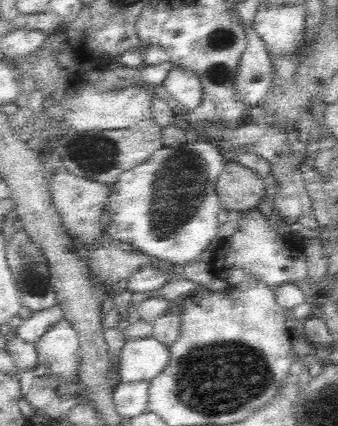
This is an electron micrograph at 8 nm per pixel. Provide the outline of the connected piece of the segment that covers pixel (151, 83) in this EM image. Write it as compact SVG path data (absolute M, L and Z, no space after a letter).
M160 63L160 65L148 65L138 69L138 75L130 79L120 79L118 75L114 75L114 67L106 67L104 69L104 77L98 81L100 89L124 89L128 85L144 85L148 89L156 89L158 85L164 83L168 71L174 67L174 63Z

